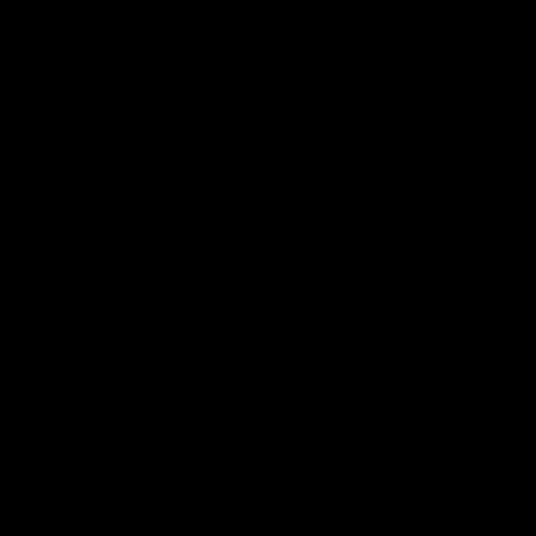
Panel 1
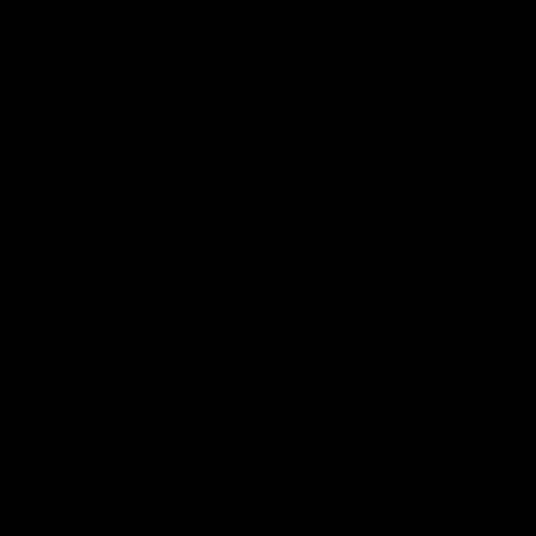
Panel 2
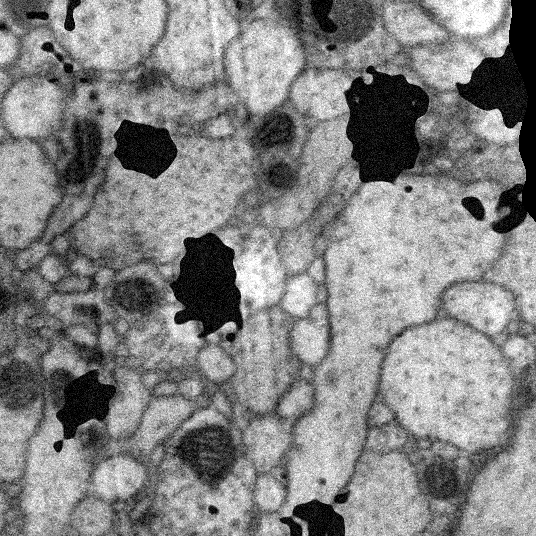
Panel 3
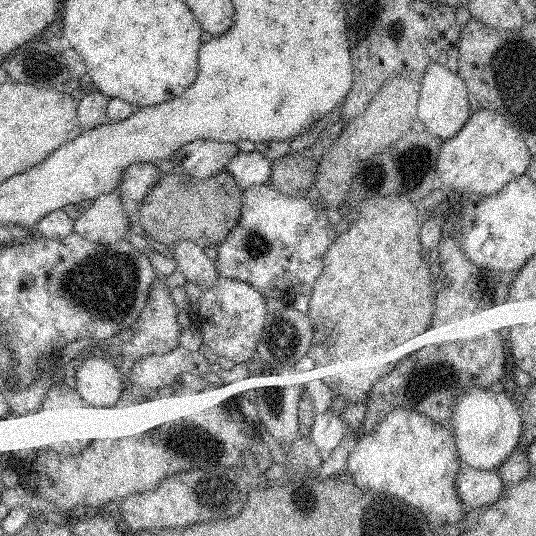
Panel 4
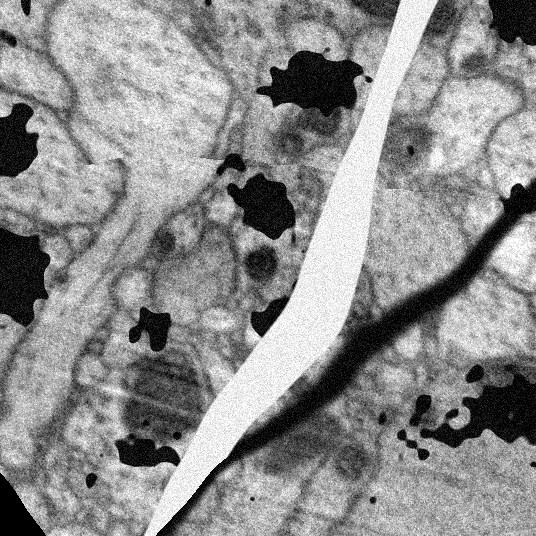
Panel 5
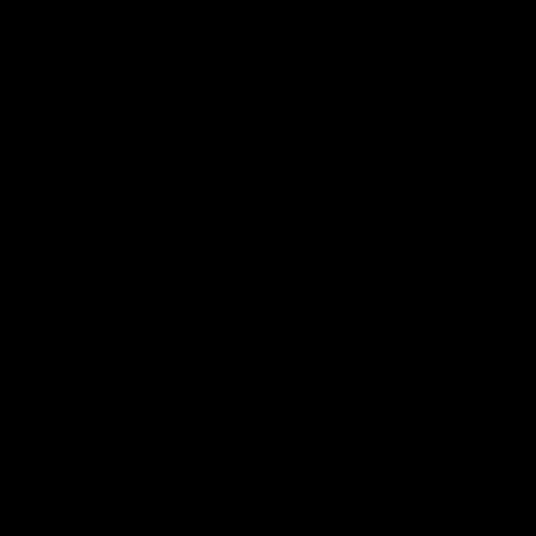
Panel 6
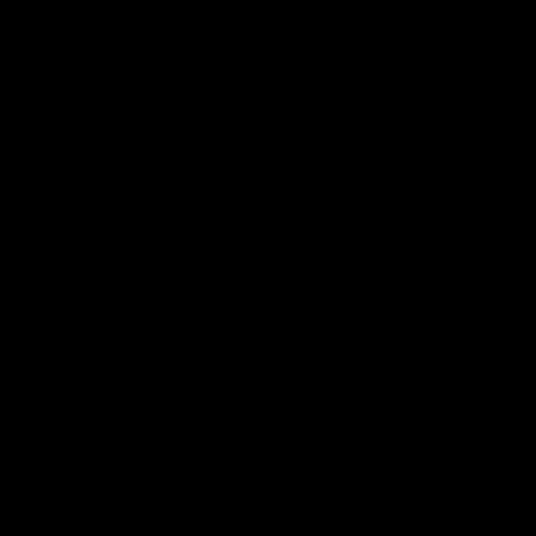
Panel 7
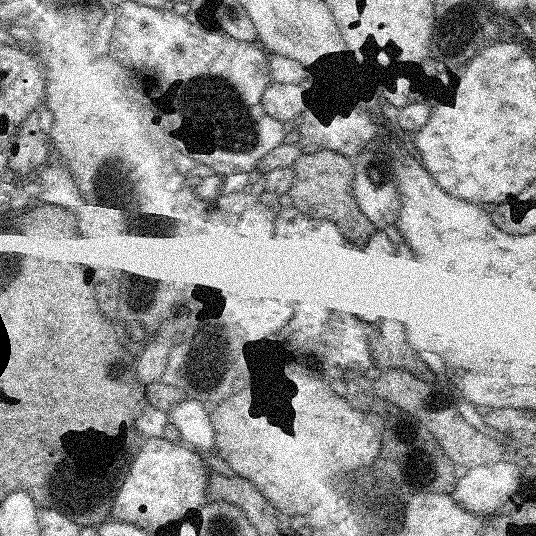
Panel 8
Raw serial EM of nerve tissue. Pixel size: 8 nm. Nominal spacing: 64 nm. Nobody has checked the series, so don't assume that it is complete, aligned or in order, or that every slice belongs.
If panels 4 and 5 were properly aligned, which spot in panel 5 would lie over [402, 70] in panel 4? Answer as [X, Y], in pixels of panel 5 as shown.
[270, 48]

